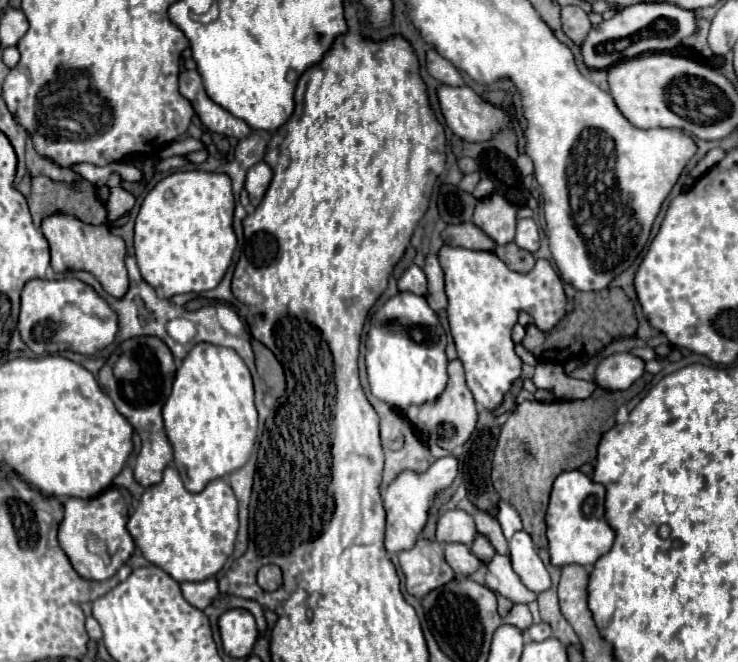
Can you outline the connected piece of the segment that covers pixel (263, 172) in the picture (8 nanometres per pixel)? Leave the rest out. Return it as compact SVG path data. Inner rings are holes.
M258 162L256 166L252 166L252 168L248 170L244 188L248 190L250 202L252 202L254 206L260 204L260 200L264 198L264 192L268 190L268 184L270 184L270 182L272 182L272 168L270 168L266 162Z

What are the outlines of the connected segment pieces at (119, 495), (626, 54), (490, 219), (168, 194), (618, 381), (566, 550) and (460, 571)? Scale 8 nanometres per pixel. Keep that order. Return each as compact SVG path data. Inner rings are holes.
M108 488L106 492L102 492L100 496L92 498L92 500L80 500L80 498L66 498L64 500L64 520L60 522L58 528L58 542L60 548L66 552L70 564L74 566L74 570L84 578L84 580L94 580L94 582L104 582L108 578L112 578L122 564L132 556L134 552L134 540L126 530L126 522L132 514L132 496L126 488ZM88 534L98 534L100 538L106 540L108 552L110 552L110 566L104 566L102 560L98 560L98 556L90 554L86 548L86 536Z
M640 2L626 6L610 20L592 26L588 40L582 44L582 56L590 68L610 68L616 62L636 58L644 52L674 50L684 38L696 34L698 28L698 16L694 10L686 10L670 2Z
M492 194L478 202L474 224L496 240L496 244L508 244L516 232L516 208L500 194Z
M186 170L162 178L146 194L134 224L134 250L144 282L148 282L160 298L170 298L174 294L184 294L184 292L212 290L228 270L236 248L232 214L234 214L234 194L228 174Z
M614 354L600 360L596 368L596 384L608 390L626 390L644 374L644 360L634 354Z
M578 470L562 472L554 480L550 506L546 512L546 536L548 536L548 554L552 566L580 564L592 566L600 556L610 552L614 544L614 530L604 520L604 496L606 490L602 484L592 482Z
M446 544L444 554L446 554L446 562L452 566L456 576L470 576L480 566L480 560L464 544Z

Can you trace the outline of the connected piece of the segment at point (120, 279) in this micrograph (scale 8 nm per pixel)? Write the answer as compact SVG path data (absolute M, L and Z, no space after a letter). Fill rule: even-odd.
M50 214L42 220L40 226L42 234L46 236L50 244L50 264L54 272L66 272L66 270L88 270L92 272L104 290L116 298L124 296L128 290L128 272L124 268L124 256L126 256L126 246L120 236L116 236L110 228L106 226L94 226L86 224L76 216L70 214Z

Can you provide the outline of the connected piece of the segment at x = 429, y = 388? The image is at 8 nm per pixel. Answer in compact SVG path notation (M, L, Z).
M400 292L372 316L366 346L366 370L370 390L378 400L406 410L412 404L426 404L444 392L446 374L446 332L424 296Z

